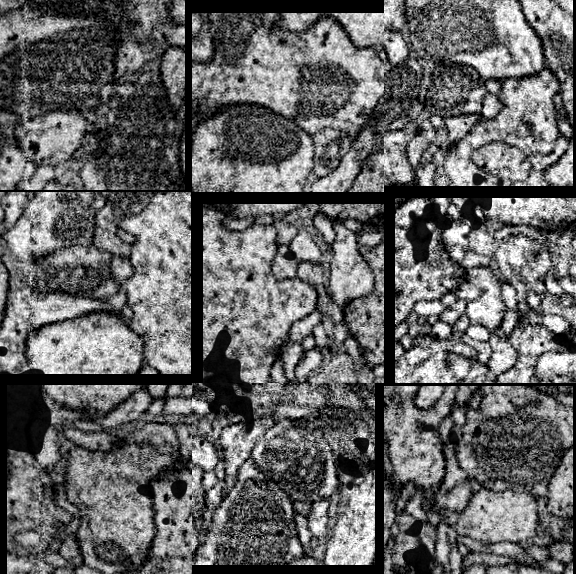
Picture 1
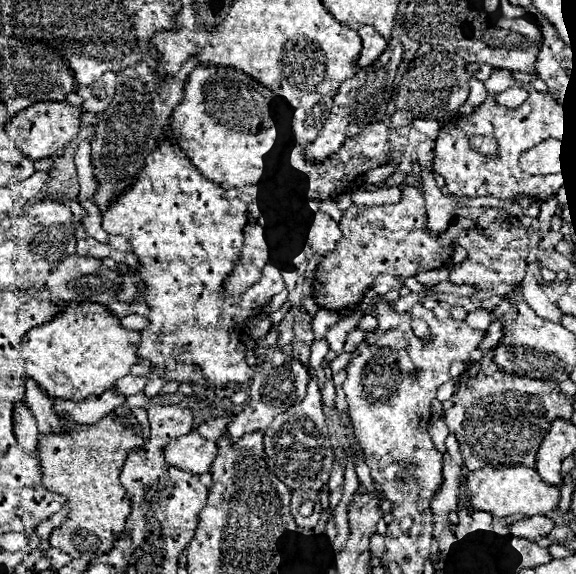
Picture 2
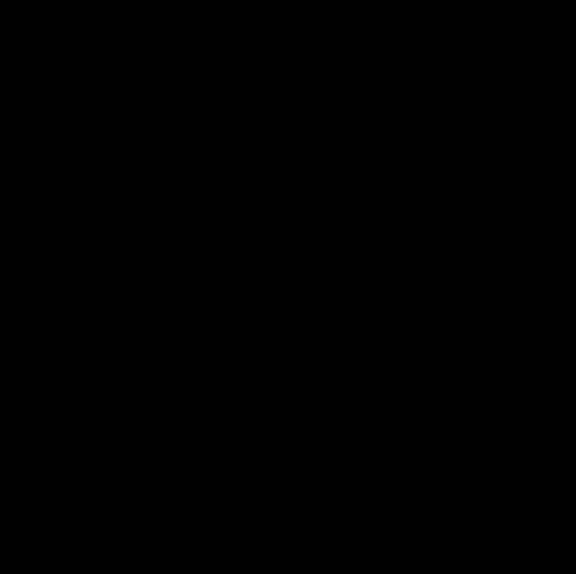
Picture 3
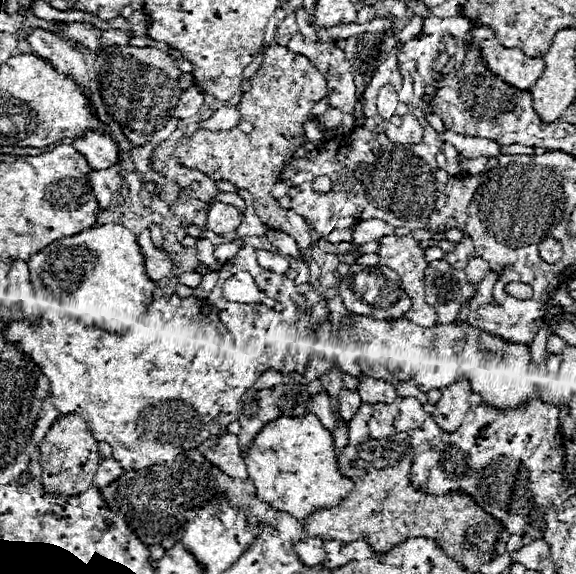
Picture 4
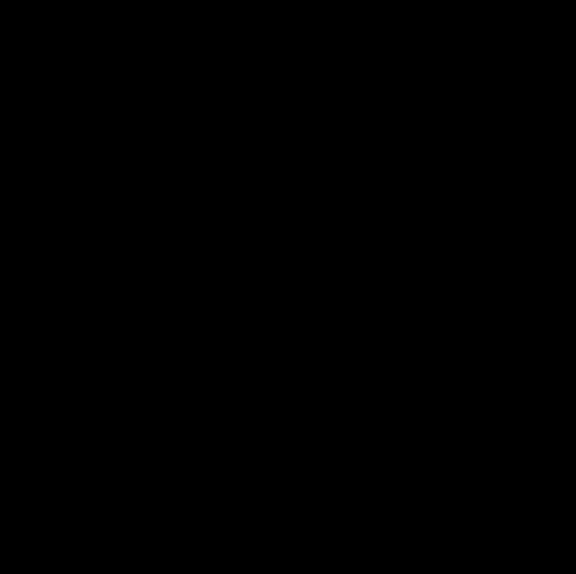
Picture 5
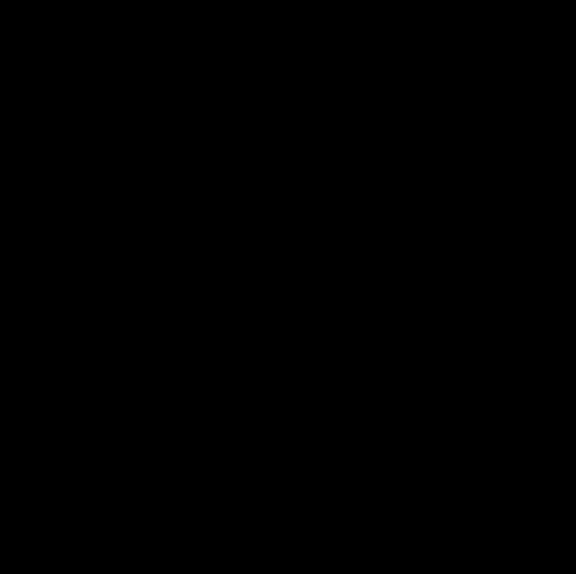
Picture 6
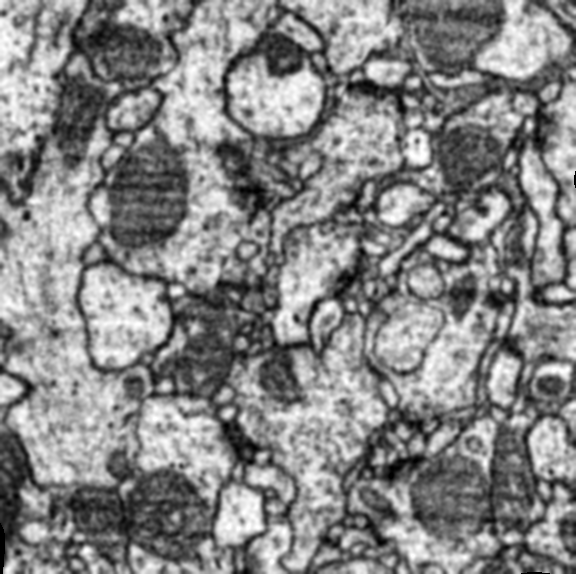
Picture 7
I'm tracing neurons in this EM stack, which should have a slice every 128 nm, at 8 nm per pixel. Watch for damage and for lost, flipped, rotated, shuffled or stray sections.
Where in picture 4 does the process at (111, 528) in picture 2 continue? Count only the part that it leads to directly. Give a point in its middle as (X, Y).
(383, 508)

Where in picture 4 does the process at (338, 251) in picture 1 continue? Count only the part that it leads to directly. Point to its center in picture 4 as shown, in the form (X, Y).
(221, 217)

